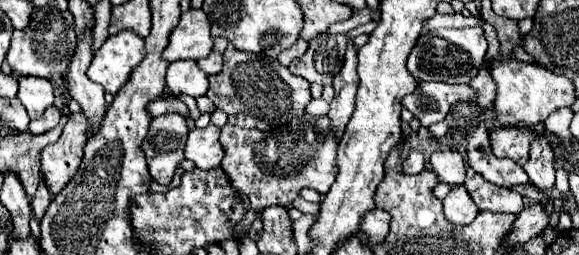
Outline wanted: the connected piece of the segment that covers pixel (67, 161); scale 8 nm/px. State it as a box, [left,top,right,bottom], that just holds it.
[42,113,86,195]

